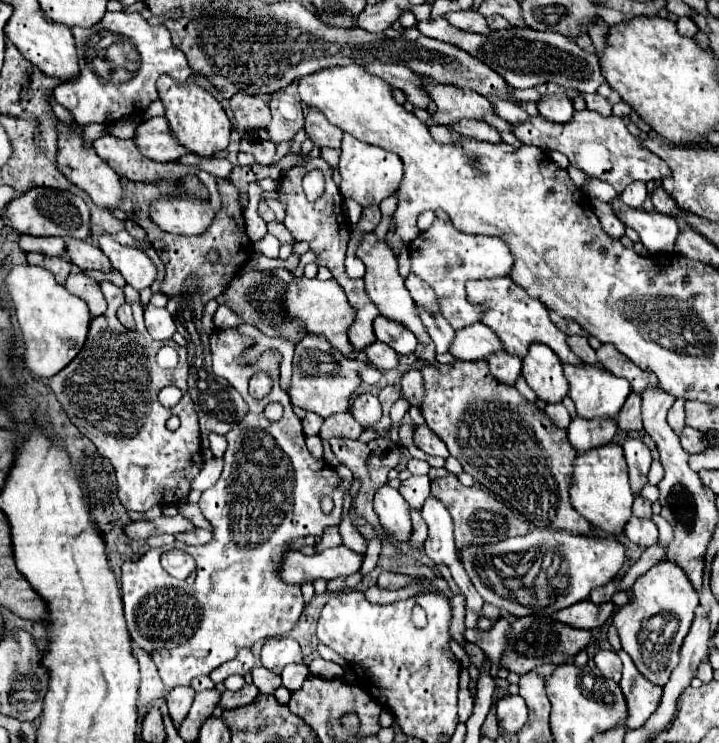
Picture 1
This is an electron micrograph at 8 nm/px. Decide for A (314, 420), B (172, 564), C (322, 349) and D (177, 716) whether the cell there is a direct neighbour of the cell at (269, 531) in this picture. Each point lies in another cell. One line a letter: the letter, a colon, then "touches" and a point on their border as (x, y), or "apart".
A: touches (302, 428)
B: touches (181, 549)
C: touches (289, 398)
D: touches (178, 685)

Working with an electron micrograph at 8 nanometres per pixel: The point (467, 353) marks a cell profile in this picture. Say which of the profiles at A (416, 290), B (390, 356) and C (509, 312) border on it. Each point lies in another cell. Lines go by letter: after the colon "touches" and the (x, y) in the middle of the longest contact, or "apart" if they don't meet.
A: apart
B: apart
C: touches (493, 333)

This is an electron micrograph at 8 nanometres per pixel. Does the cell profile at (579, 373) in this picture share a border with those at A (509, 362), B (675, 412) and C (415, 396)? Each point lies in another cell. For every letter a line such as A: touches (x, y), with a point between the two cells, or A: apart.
A: apart
B: apart
C: apart

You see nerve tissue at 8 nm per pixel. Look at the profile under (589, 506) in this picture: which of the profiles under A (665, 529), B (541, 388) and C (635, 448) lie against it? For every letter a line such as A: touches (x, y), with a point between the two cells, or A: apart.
A: apart
B: apart
C: touches (627, 471)

